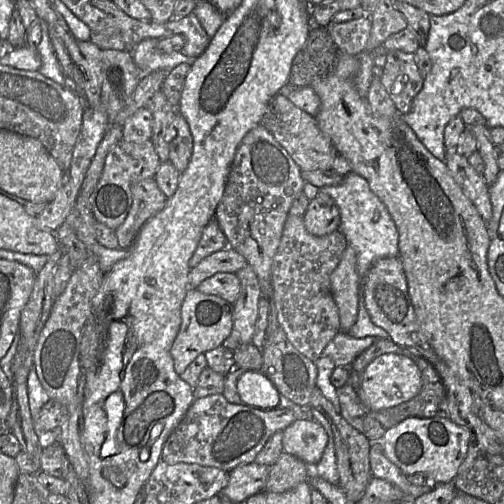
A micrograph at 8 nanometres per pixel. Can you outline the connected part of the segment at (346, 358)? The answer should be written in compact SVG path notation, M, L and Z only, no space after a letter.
M340 331L323 350L322 355L333 360L336 367L350 367L367 348L375 343L377 338L354 338Z

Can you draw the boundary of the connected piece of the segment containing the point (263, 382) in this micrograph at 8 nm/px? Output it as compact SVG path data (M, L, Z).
M243 370L237 390L242 404L258 409L275 409L283 397L262 371Z

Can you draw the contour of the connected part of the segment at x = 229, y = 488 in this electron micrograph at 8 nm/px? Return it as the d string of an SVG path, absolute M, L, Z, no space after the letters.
M255 462L240 465L229 472L229 481L221 495L235 503L244 503L249 497L264 491L270 466Z

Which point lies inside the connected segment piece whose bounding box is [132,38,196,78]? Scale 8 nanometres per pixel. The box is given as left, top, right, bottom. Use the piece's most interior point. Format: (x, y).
(146, 55)

